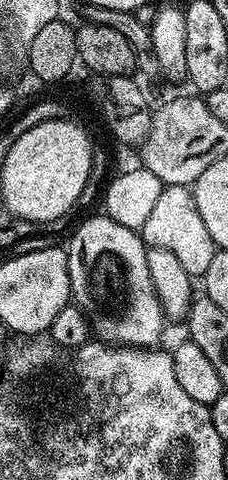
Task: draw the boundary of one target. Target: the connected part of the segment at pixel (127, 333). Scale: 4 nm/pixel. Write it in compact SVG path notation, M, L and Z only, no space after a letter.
M107 215L88 217L71 234L72 242L66 245L72 301L90 322L91 332L100 343L111 343L116 347L156 347L164 333L166 318L164 308L154 289L154 279L150 279L150 267L146 267L148 249L143 236L122 223L114 223Z

